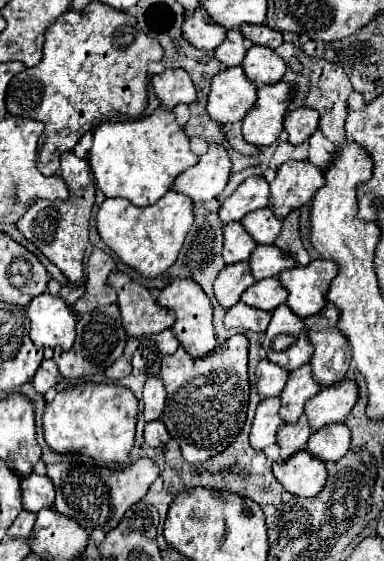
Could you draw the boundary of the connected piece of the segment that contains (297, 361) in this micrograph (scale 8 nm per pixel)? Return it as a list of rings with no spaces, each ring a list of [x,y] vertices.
[[[287,304],[273,310],[267,326],[263,348],[267,358],[285,370],[295,370],[311,360],[313,344],[305,332],[303,318],[299,318]]]

